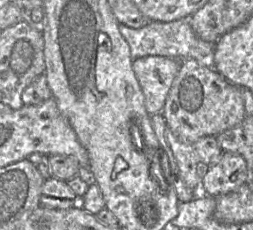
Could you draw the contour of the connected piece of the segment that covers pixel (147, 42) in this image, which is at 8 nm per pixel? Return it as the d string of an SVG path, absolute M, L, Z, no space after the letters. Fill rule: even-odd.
M179 19L171 22L152 21L138 29L119 25L119 31L128 42L133 60L145 56L163 56L169 58L194 59L207 67L214 66L214 50L216 43L200 39L194 32L189 19Z

